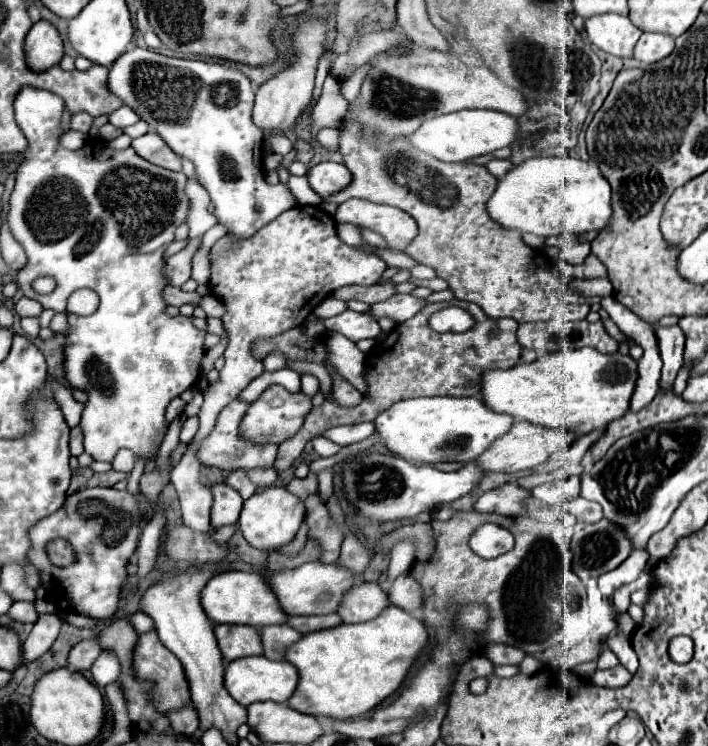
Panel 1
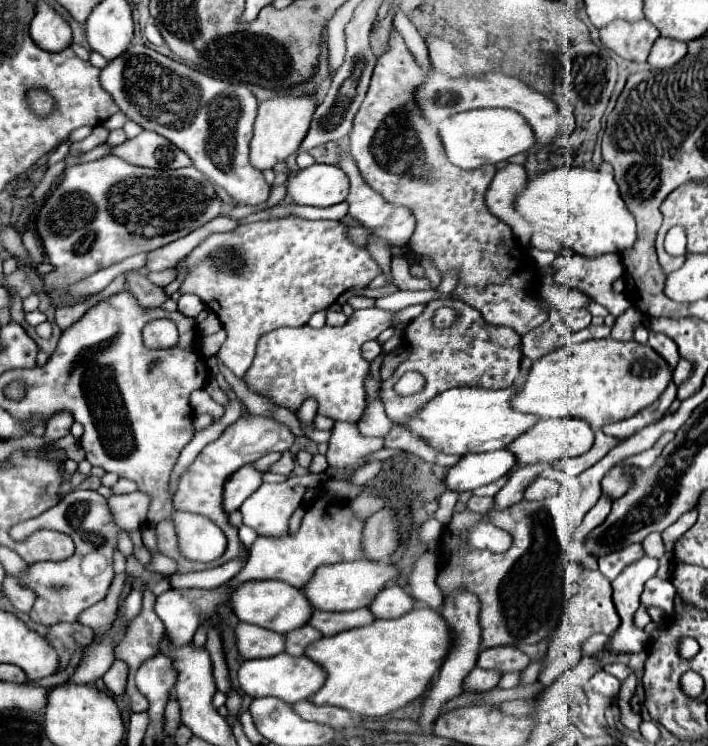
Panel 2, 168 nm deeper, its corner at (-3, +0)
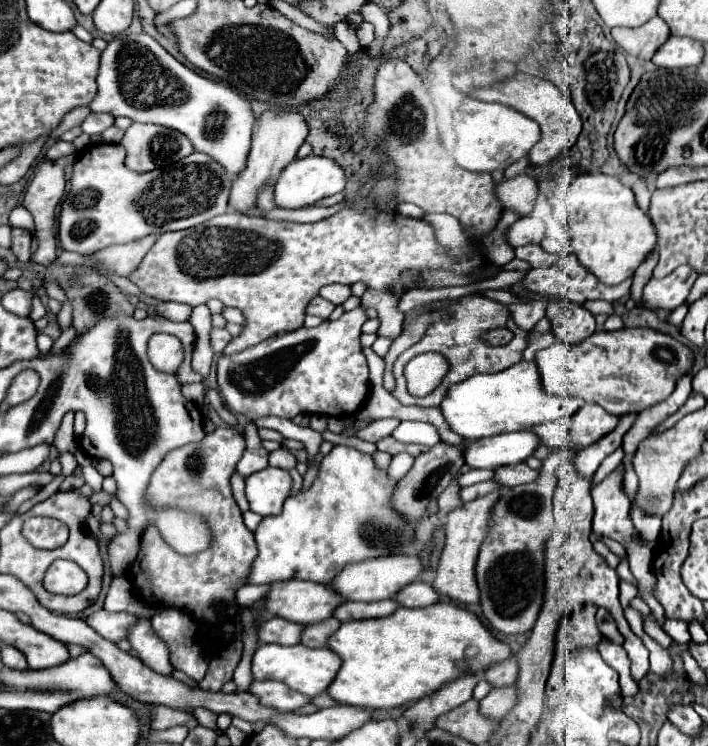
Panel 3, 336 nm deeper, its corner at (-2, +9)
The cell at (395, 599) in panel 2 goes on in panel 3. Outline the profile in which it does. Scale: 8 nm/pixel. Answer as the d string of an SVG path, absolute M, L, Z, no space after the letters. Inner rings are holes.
M414 581L414 583L406 585L406 587L402 587L394 595L394 599L398 601L400 607L402 605L404 607L426 607L430 603L436 603L440 597L436 597L436 591L430 585L426 585L422 581Z

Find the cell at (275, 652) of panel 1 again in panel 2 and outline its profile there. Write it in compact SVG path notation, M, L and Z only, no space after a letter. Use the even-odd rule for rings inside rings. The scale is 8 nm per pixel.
M303 626L303 628L297 628L289 634L285 634L287 638L287 654L291 656L301 656L305 652L305 648L315 642L317 638L323 638L323 634L319 630L313 630L313 626Z

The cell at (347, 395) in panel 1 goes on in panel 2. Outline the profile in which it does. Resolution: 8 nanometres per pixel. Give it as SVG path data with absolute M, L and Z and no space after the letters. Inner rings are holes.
M367 308L355 310L345 326L319 330L311 326L279 328L265 334L257 344L257 354L251 368L241 378L247 388L259 396L269 396L277 406L285 406L295 412L307 398L317 400L317 412L333 420L359 422L365 400L365 378L369 374L369 362L363 360L359 348L367 340L375 340L385 328L389 328L393 312Z

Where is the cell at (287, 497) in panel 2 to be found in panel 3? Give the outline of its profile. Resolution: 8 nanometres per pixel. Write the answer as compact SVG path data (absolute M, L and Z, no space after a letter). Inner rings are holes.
M266 467L246 479L246 499L250 503L250 511L262 517L280 515L290 491L292 479L284 469Z

